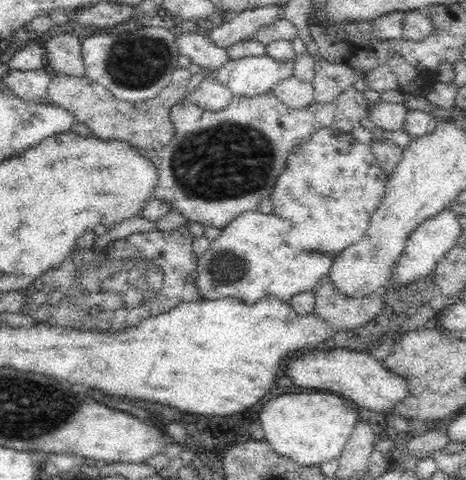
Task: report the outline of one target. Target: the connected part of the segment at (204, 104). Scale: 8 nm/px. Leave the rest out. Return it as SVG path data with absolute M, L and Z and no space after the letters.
M211 78L192 85L187 96L191 102L206 111L221 111L235 99L234 94L226 86L222 86Z

